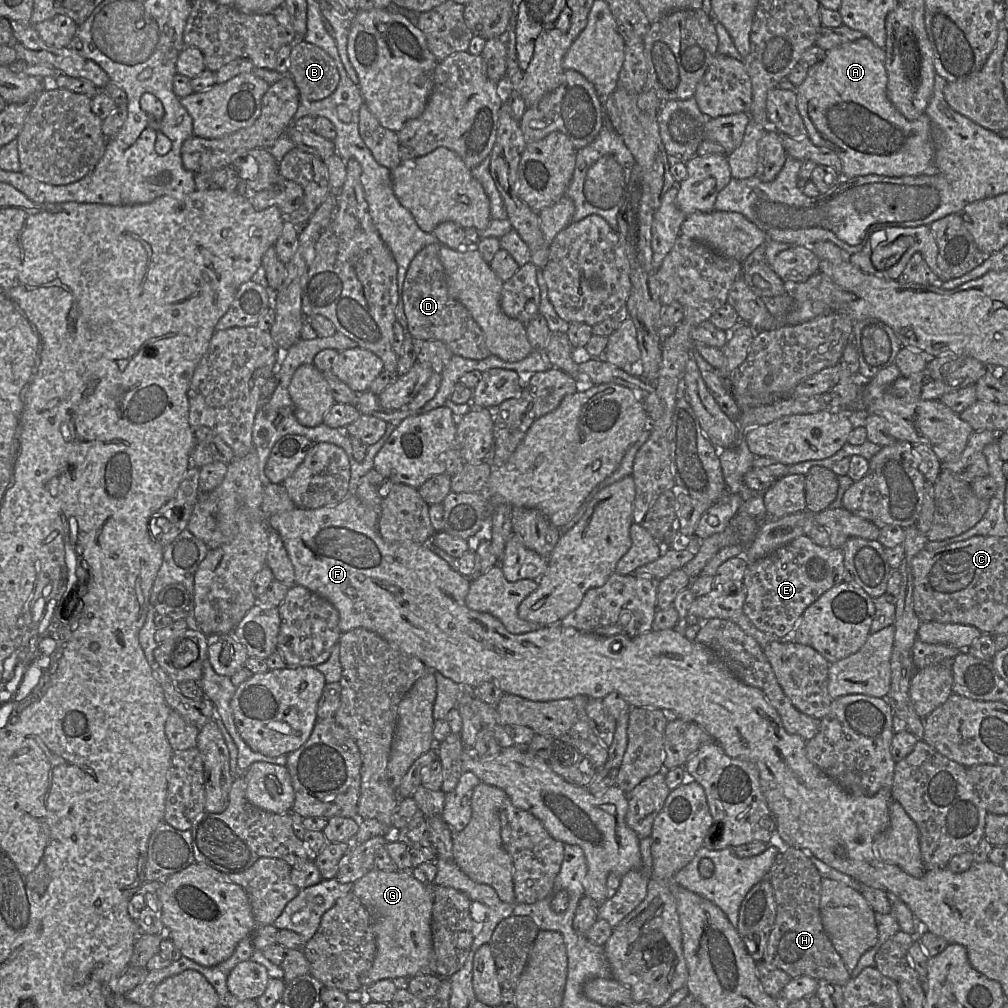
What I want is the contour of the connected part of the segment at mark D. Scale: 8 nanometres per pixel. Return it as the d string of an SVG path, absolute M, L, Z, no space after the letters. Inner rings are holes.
M434 243L420 250L407 270L402 299L407 319L408 333L415 339L440 341L455 356L471 360L483 360L491 353L484 333L470 312L448 293L447 279L440 260L441 243Z

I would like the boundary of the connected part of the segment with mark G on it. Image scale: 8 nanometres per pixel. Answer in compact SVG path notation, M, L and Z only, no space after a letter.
M372 869L354 883L355 896L369 911L376 938L377 951L372 967L360 976L364 988L379 980L401 981L421 974L435 974L435 953L432 943L433 885L416 880L411 871Z

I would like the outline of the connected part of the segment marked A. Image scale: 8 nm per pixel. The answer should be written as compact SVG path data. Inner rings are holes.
M864 36L827 50L821 61L808 68L805 80L796 88L797 108L808 137L815 145L837 153L842 162L843 178L869 174L903 177L935 173L930 119L924 113L916 120L908 120L892 104L887 96L885 60L884 48Z

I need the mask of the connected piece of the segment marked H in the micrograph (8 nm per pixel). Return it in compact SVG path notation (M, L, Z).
M783 846L770 870L769 880L774 889L776 918L762 960L785 971L791 978L809 976L844 986L851 975L823 928L820 912L822 876L811 861L810 855L795 847Z

